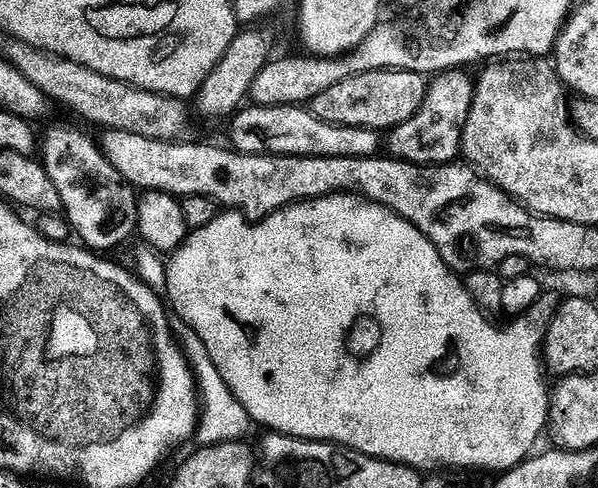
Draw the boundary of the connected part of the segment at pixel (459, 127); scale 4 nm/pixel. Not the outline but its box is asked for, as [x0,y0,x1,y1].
[397,71,475,165]

